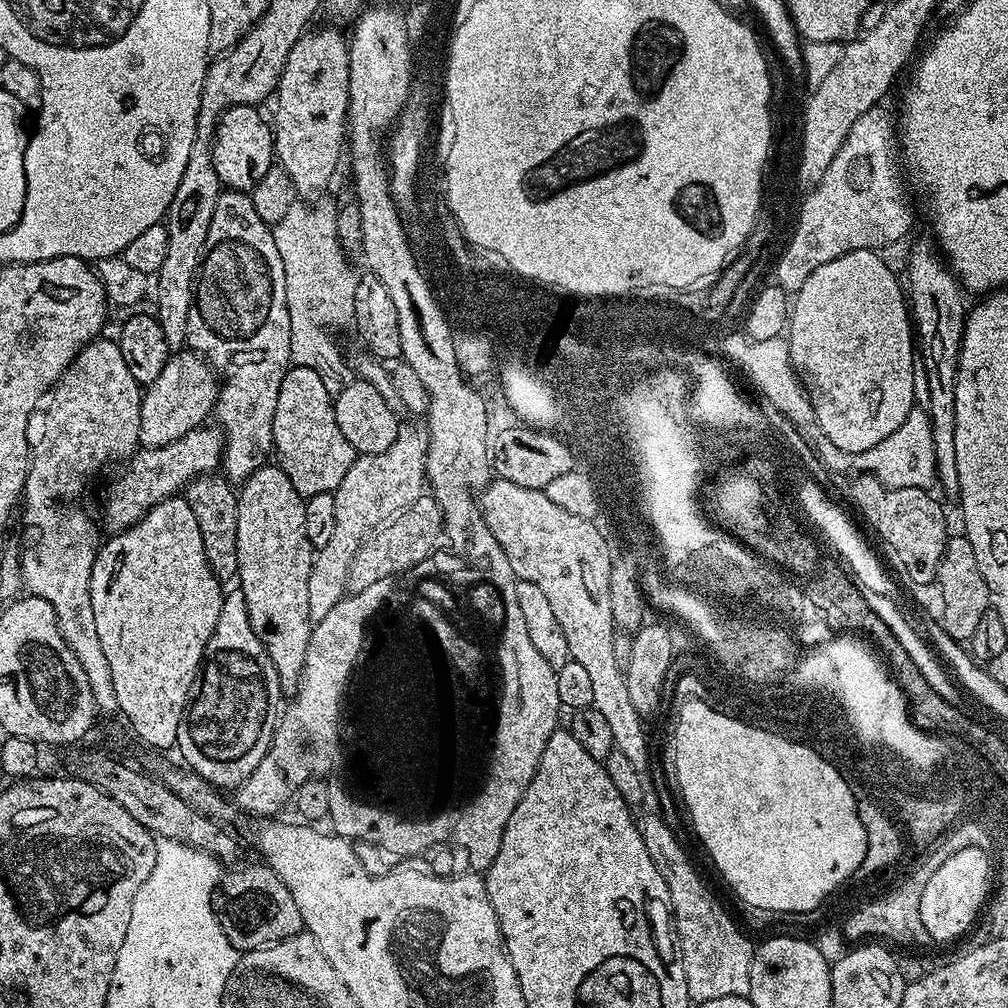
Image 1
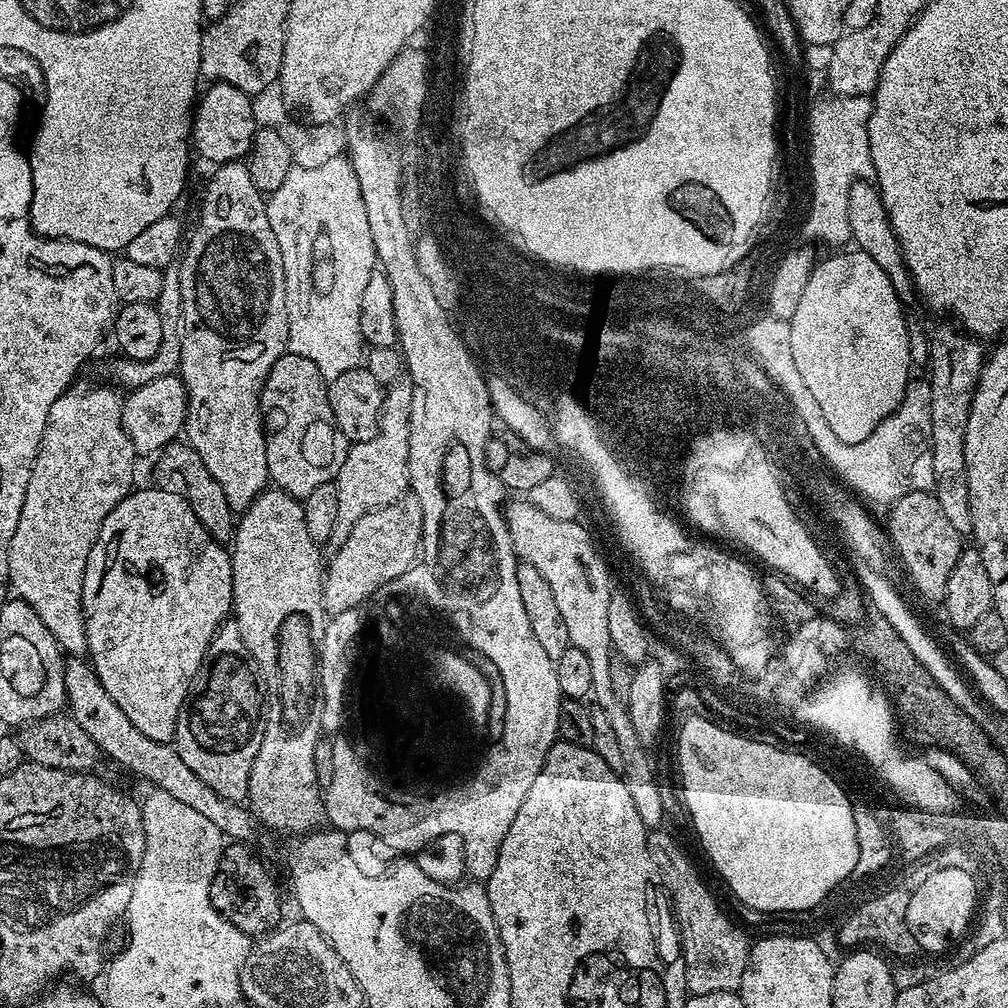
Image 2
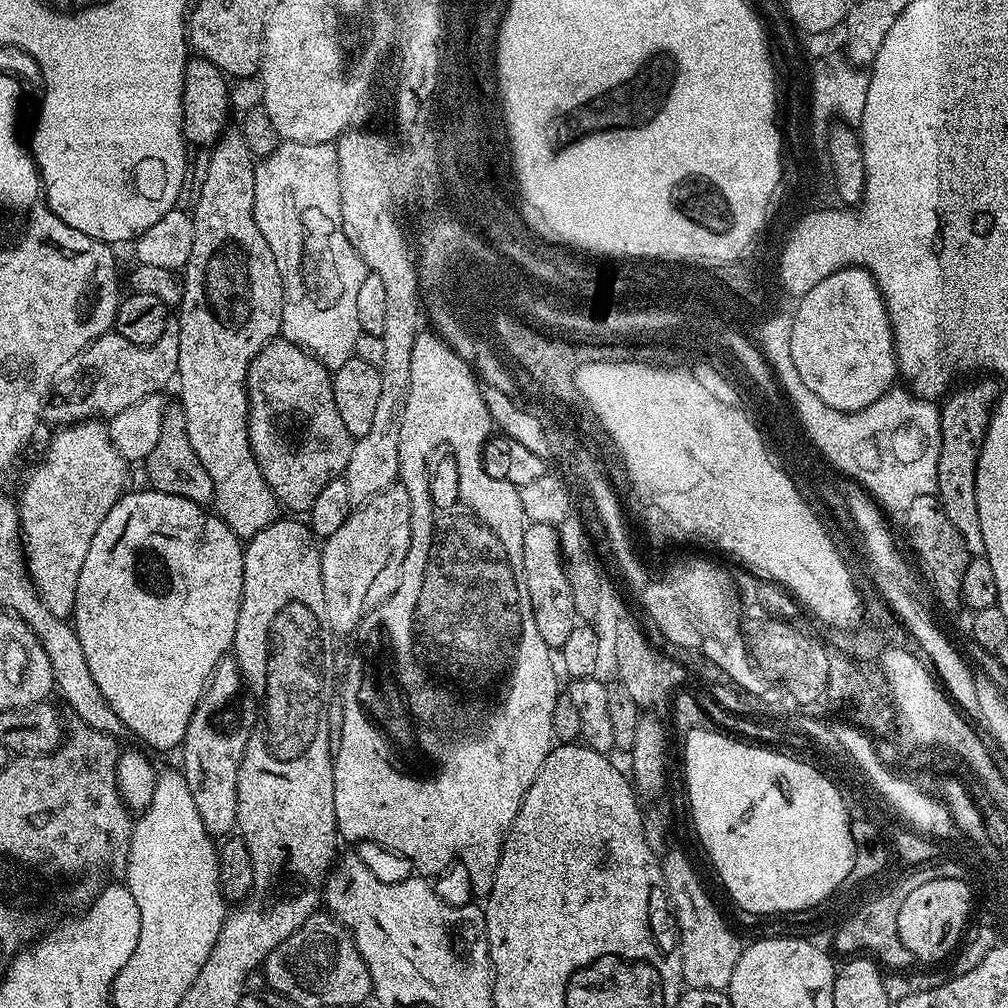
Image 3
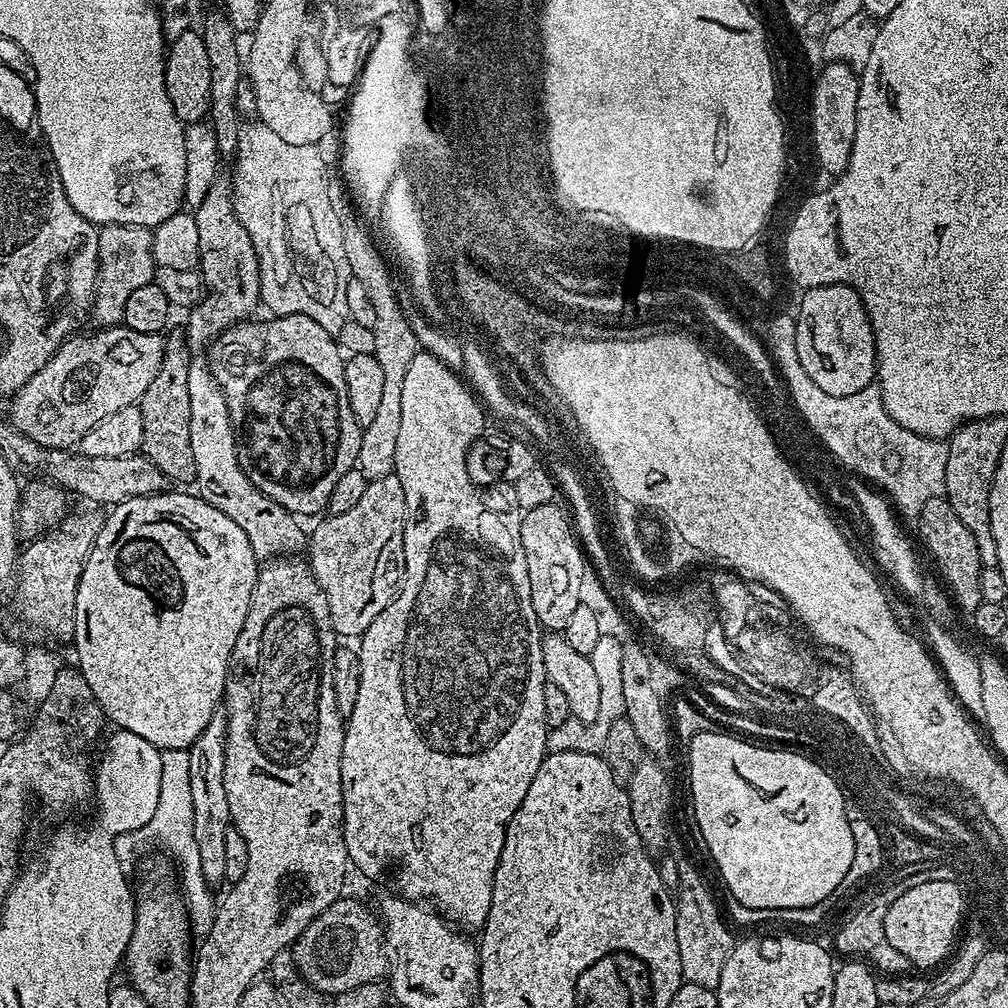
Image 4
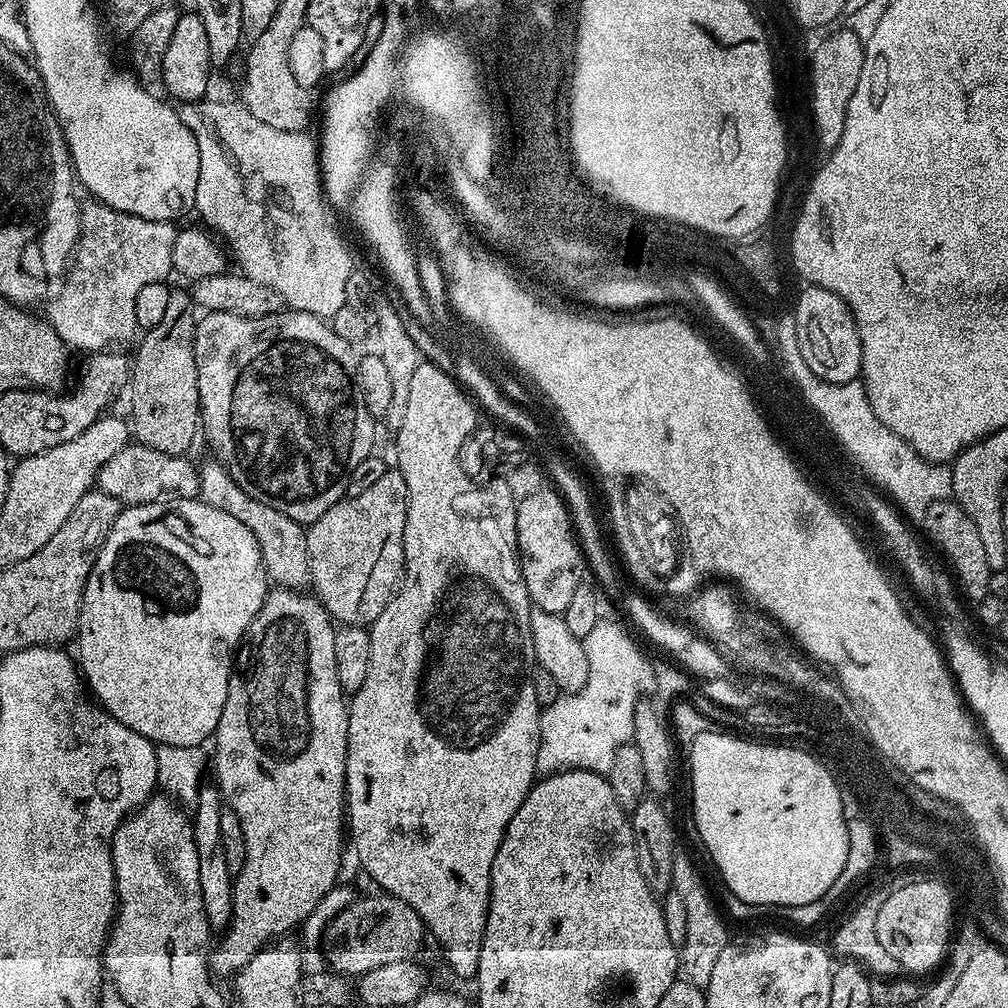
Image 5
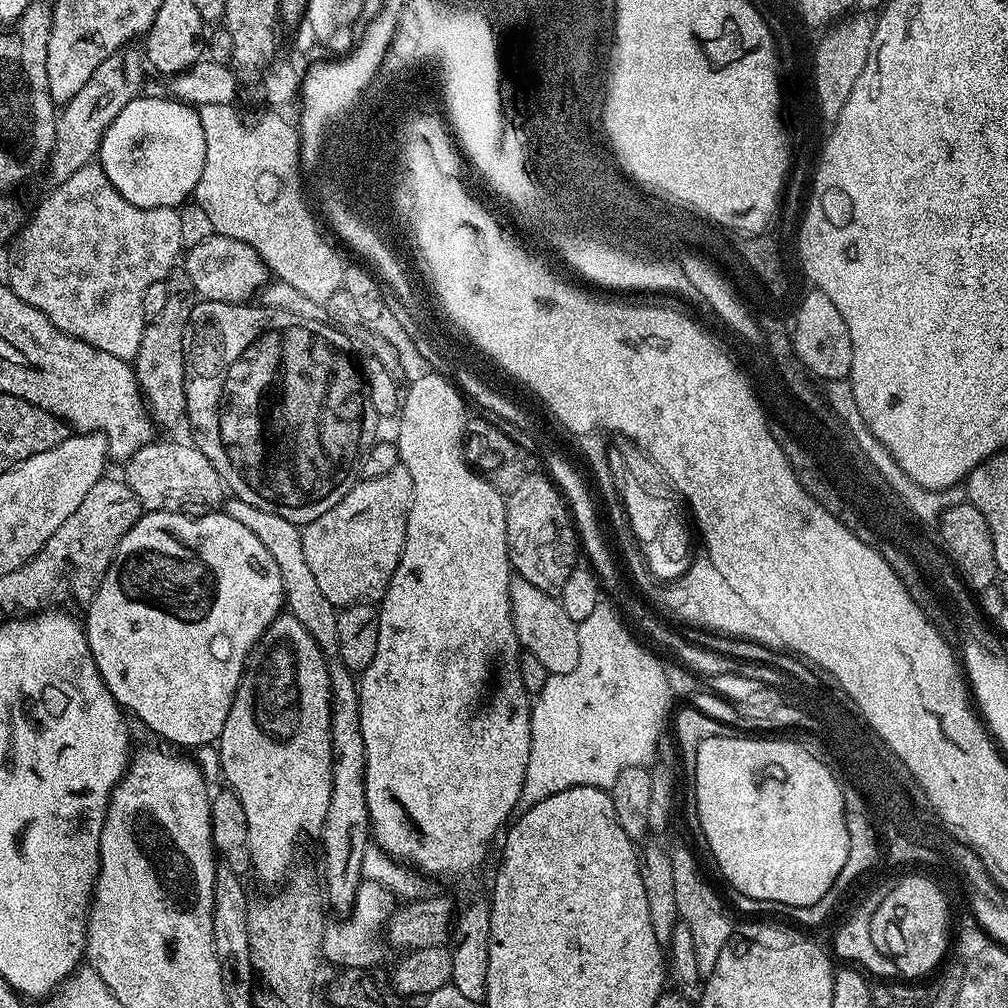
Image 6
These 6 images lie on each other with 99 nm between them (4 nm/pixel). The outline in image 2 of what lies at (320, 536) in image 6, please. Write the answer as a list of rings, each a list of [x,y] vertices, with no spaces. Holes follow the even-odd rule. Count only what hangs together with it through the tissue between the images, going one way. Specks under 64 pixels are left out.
[[[405,494],[400,499],[358,518],[340,548],[335,549],[332,561],[327,561],[324,573],[324,611],[335,614],[358,607],[386,582],[398,578],[420,555],[422,530],[422,502]]]

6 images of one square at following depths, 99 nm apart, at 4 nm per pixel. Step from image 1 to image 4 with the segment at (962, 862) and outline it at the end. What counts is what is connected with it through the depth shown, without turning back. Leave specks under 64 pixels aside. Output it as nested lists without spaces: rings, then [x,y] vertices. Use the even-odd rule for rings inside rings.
[[[955,880],[923,882],[911,893],[905,894],[904,900],[896,903],[896,908],[890,909],[889,939],[906,953],[909,965],[935,969],[949,959],[961,935],[964,894],[965,889]]]

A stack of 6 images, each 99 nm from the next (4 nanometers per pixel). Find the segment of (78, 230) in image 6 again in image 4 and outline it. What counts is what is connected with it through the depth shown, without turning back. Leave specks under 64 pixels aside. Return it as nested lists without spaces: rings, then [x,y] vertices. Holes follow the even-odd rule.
[[[110,224],[99,229],[99,274],[96,295],[93,296],[92,316],[101,327],[115,327],[124,318],[126,301],[139,287],[155,279],[152,252],[153,231],[132,224]]]

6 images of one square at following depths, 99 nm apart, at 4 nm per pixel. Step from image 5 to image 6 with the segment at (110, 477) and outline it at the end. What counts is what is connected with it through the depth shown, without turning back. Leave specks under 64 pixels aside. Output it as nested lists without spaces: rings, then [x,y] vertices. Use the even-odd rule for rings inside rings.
[[[159,440],[142,446],[123,465],[123,479],[140,499],[141,509],[149,512],[184,512],[194,517],[219,509],[226,489],[218,470],[210,466],[210,458],[206,458],[195,443],[171,444],[168,440]]]

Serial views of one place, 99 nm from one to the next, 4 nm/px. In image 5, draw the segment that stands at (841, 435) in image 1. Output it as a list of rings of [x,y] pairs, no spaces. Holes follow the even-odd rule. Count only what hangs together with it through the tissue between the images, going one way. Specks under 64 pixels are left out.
[[[811,286],[796,301],[796,335],[800,337],[800,353],[810,370],[820,381],[845,384],[861,375],[862,342],[858,326],[847,302],[830,290]]]

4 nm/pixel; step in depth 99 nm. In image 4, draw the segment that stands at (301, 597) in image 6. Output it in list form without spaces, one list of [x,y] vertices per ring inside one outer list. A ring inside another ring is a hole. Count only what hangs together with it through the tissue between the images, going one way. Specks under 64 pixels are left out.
[[[200,358],[193,359],[190,365],[188,385],[190,386],[190,447],[194,453],[194,466],[196,467],[194,484],[195,487],[200,487],[197,488],[198,495],[207,504],[214,506],[214,510],[222,510],[222,514],[226,514],[226,518],[234,518],[234,522],[238,522],[238,526],[242,526],[246,538],[250,538],[250,546],[254,546],[257,554],[269,552],[267,554],[269,557],[284,558],[289,554],[303,553],[306,548],[306,532],[300,529],[301,521],[282,506],[278,506],[278,502],[274,502],[274,498],[262,494],[262,490],[258,490],[258,486],[254,486],[254,482],[250,482],[250,478],[246,478],[246,470],[242,470],[238,458],[236,431],[232,425],[226,398],[211,367],[205,361],[203,364]]]

